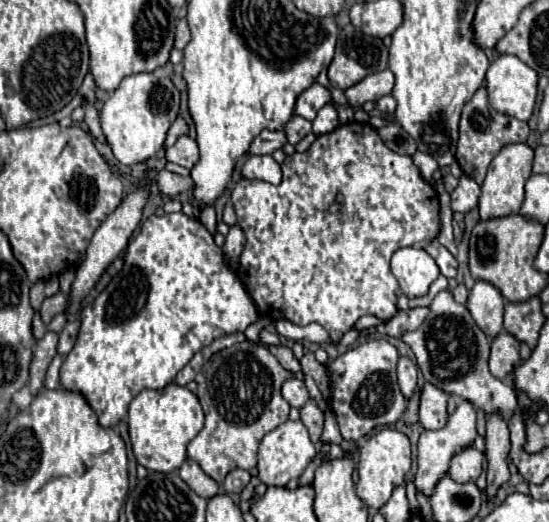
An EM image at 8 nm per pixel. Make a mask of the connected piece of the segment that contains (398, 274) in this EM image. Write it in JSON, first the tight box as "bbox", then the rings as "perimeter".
{"bbox":[391,247,439,297],"perimeter":[[[403,247],[391,257],[391,273],[407,297],[421,297],[439,277],[439,267],[427,251]]]}

